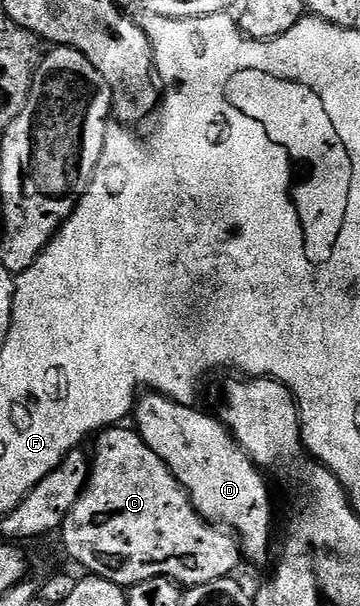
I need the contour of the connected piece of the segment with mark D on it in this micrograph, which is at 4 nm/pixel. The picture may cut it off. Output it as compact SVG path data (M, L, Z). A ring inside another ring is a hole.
M146 394L137 401L132 420L144 442L152 446L152 451L185 488L198 513L205 520L225 526L236 534L243 557L254 564L262 564L269 556L271 559L270 535L274 532L274 504L270 501L267 477L254 465L250 455L243 452L233 432L214 416L207 416L198 406L181 404L167 396Z

